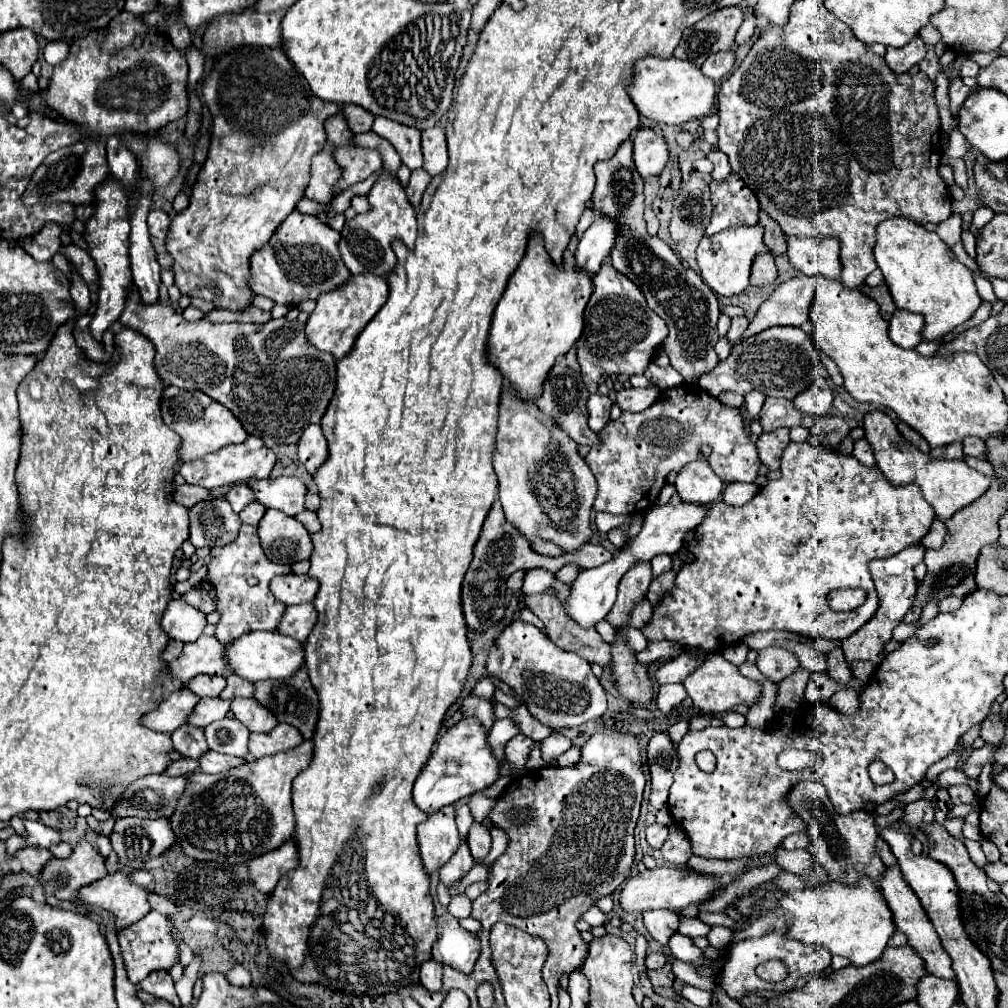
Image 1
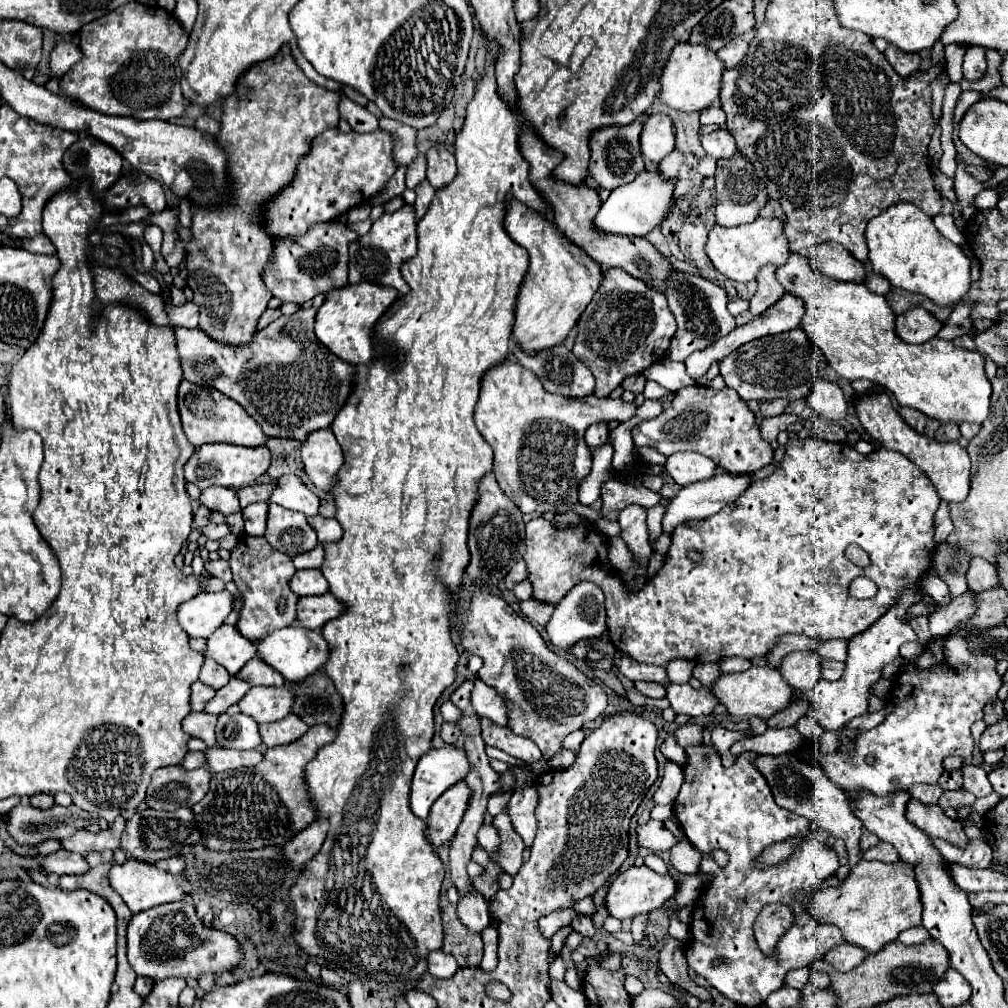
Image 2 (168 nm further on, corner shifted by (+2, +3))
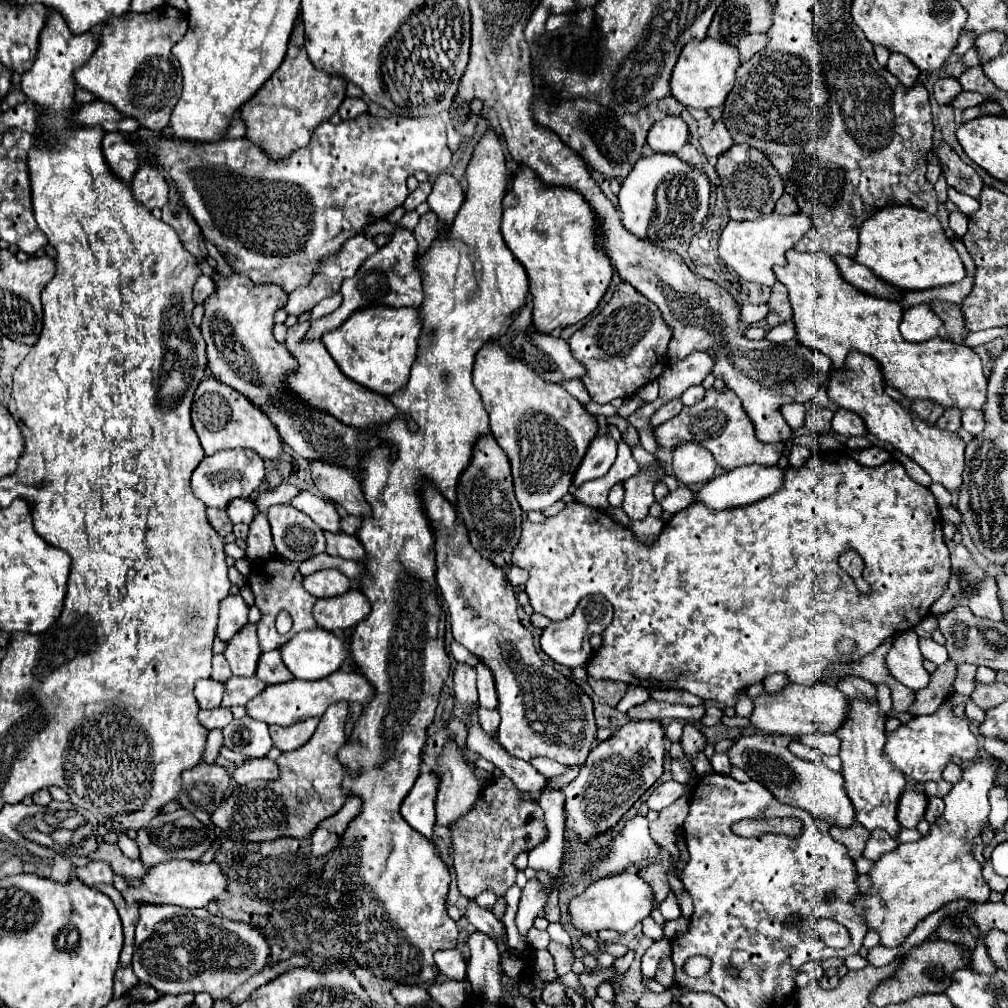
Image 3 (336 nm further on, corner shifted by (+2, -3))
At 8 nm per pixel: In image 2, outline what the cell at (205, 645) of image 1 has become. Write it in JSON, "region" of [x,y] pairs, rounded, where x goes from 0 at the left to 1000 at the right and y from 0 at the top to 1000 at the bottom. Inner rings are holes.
{"region":[[[222,619],[206,633],[206,643],[202,651],[214,655],[232,671],[248,653],[254,651],[254,639],[246,633],[240,633],[234,621]]]}

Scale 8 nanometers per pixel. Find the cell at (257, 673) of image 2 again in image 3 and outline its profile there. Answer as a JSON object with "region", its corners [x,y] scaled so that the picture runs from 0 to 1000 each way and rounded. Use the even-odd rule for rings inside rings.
{"region":[[[276,645],[260,647],[260,651],[256,655],[254,671],[262,679],[280,679],[280,677],[290,675],[290,671],[286,669],[286,663],[280,659],[280,653],[278,653],[278,647]]]}

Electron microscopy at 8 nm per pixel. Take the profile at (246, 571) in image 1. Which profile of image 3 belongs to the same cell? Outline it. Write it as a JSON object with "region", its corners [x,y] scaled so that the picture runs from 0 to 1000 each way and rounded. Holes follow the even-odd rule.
{"region":[[[266,554],[266,556],[258,556],[258,558],[250,558],[248,569],[244,573],[244,579],[248,581],[248,585],[252,587],[252,599],[256,601],[256,605],[260,607],[260,613],[256,615],[254,623],[256,623],[256,635],[258,635],[258,645],[266,647],[266,645],[274,645],[278,643],[284,635],[288,635],[288,631],[296,629],[298,625],[308,625],[313,623],[312,613],[308,611],[308,603],[312,601],[312,591],[308,591],[302,583],[300,583],[300,569],[296,567],[296,562],[292,558],[282,558],[280,554]],[[276,605],[286,605],[292,621],[290,625],[282,631],[276,629],[272,615]]]}

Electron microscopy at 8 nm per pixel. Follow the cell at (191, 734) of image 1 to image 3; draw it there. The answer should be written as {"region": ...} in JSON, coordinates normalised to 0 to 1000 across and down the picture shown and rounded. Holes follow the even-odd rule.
{"region":[[[212,702],[212,704],[198,704],[196,706],[196,716],[204,722],[204,724],[212,724],[212,722],[222,722],[226,716],[230,714],[230,706],[228,702]]]}

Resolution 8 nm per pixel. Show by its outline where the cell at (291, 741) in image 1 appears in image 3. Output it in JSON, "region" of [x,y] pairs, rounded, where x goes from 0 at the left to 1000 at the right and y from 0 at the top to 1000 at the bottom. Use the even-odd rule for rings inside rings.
{"region":[[[306,712],[302,716],[290,718],[290,720],[268,720],[270,736],[278,746],[294,744],[296,740],[304,738],[310,732],[315,716],[317,716],[315,712]]]}

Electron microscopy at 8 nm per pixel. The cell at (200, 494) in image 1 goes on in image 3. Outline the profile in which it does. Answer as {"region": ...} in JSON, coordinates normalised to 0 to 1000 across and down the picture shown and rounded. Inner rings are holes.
{"region":[[[232,494],[232,496],[226,498],[226,502],[224,502],[224,510],[228,512],[228,516],[230,516],[232,520],[236,520],[236,518],[248,520],[248,516],[250,516],[252,510],[254,510],[254,504],[252,504],[252,498],[246,496],[246,494]]]}

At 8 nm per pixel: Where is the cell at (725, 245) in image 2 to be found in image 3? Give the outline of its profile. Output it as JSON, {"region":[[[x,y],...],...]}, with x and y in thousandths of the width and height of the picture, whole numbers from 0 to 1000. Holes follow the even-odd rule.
{"region":[[[762,212],[756,214],[748,220],[738,218],[738,220],[722,220],[720,226],[716,228],[714,240],[712,240],[712,252],[714,256],[738,278],[750,280],[750,282],[760,282],[766,284],[770,280],[770,272],[766,264],[780,262],[780,248],[784,248],[794,234],[798,234],[806,226],[806,218],[800,212],[784,212],[784,214],[772,214],[772,212]]]}

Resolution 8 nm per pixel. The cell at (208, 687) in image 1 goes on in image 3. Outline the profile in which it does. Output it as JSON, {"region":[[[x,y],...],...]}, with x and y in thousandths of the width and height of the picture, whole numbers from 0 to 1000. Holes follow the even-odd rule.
{"region":[[[214,649],[210,653],[210,671],[208,673],[214,675],[214,677],[224,677],[224,675],[230,673],[230,667],[228,667],[228,663],[224,659],[224,653],[220,649]]]}

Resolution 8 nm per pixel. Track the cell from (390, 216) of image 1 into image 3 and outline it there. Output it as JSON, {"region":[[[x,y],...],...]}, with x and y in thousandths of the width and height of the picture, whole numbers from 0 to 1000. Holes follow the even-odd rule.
{"region":[[[393,226],[387,232],[385,242],[375,246],[375,250],[361,258],[361,262],[355,266],[353,274],[341,278],[339,282],[339,302],[335,308],[331,308],[325,313],[319,313],[310,319],[304,335],[317,335],[321,329],[335,325],[349,310],[357,308],[359,304],[409,304],[417,306],[421,300],[421,288],[417,274],[411,266],[411,256],[415,250],[415,242],[411,238],[411,232],[405,226]]]}

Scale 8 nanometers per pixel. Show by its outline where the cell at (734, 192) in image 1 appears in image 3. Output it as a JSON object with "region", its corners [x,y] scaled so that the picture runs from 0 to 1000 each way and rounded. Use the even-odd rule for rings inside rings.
{"region":[[[728,143],[724,151],[718,151],[712,161],[710,161],[710,171],[716,177],[716,188],[722,200],[722,216],[724,218],[750,218],[754,214],[766,212],[770,198],[776,194],[776,177],[760,157],[756,157],[756,151],[744,147],[744,145],[734,145]]]}

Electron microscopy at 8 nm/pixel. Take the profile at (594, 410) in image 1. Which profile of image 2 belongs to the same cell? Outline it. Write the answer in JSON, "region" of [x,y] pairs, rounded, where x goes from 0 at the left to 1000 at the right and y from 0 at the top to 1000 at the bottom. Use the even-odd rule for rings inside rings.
{"region":[[[593,419],[593,421],[589,421],[589,423],[585,423],[581,427],[581,440],[585,444],[585,450],[589,450],[589,446],[593,442],[597,442],[597,440],[603,438],[603,431],[605,431],[605,427],[603,427],[601,419]]]}

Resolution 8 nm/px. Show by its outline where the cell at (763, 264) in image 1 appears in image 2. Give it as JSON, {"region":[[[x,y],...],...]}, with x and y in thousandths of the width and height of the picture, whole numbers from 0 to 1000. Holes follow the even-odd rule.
{"region":[[[758,264],[750,274],[752,287],[744,298],[744,310],[748,313],[754,313],[760,310],[768,300],[772,300],[778,294],[776,282],[770,278],[770,266],[768,264]]]}

